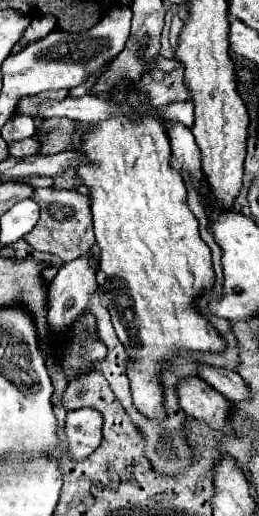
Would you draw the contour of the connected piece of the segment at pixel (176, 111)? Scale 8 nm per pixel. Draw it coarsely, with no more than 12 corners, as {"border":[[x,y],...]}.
{"border":[[170,103],[154,111],[160,119],[194,125],[194,103]]}

